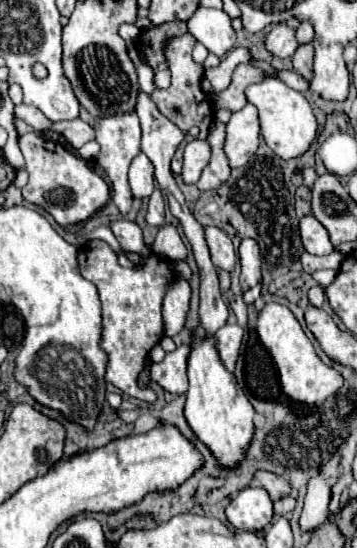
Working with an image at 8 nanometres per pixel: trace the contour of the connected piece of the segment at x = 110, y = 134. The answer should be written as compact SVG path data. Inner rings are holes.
M133 111L133 113L117 113L117 115L111 115L111 117L101 117L99 123L97 123L97 129L95 129L95 141L101 145L101 153L99 153L97 161L103 167L105 175L111 181L111 187L113 187L111 201L119 207L121 215L125 215L131 209L131 203L133 203L131 187L129 187L129 181L127 181L127 169L129 169L129 163L131 163L133 155L137 155L141 151L141 147L139 147L141 127L139 127L137 113Z

